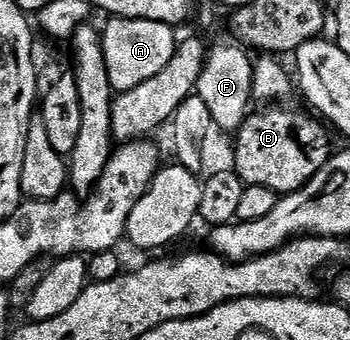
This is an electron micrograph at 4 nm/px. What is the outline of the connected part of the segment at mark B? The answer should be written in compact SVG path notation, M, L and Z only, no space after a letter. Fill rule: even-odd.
M266 107L263 113L254 111L247 116L236 133L238 142L234 145L232 168L247 185L268 187L276 194L285 195L308 184L332 156L332 148L327 126L317 116L298 109L274 108L278 107Z

